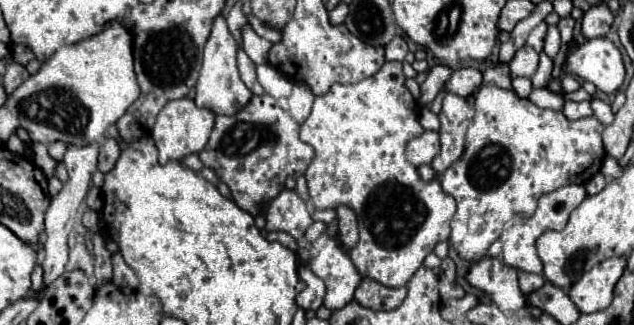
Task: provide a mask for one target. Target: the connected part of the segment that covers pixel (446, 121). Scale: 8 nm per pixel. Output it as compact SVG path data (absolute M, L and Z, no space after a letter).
M448 93L442 101L442 111L440 111L440 143L442 151L434 161L430 163L436 177L442 175L464 151L464 135L466 127L470 125L474 115L474 109L468 105L464 97L458 97L454 93Z

